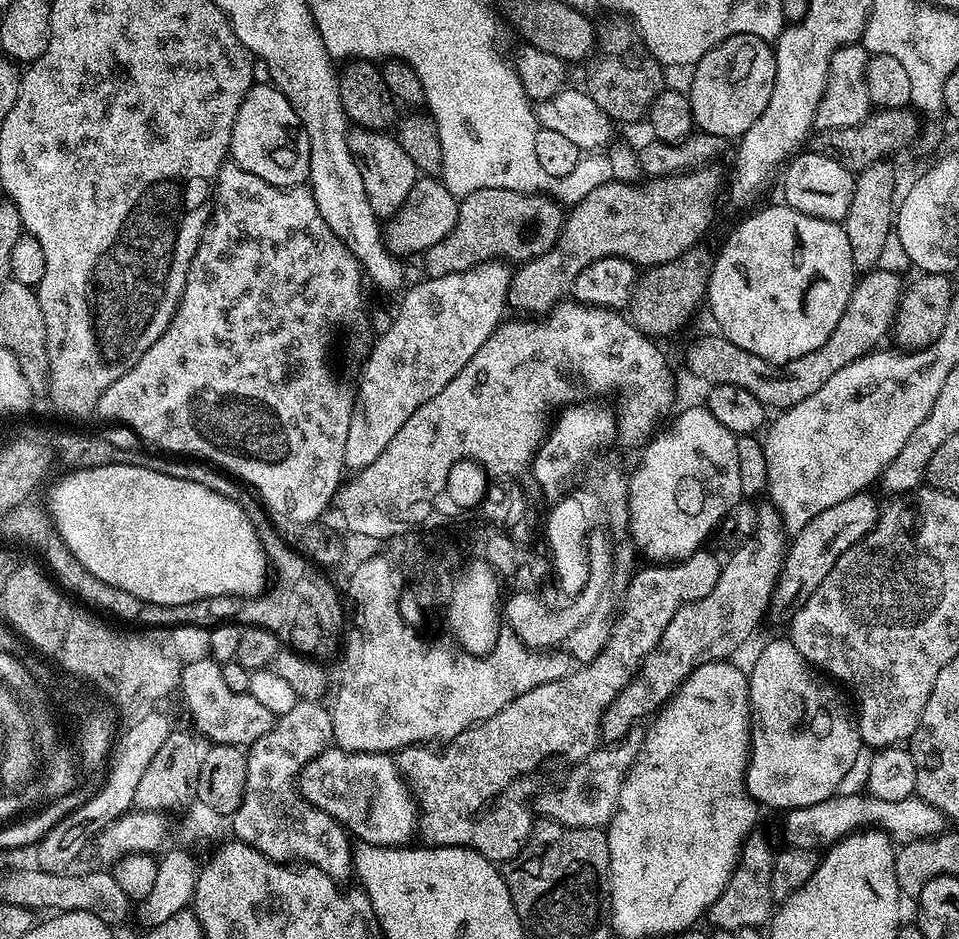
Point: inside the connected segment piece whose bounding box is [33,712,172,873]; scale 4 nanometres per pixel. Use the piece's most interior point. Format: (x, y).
(134, 749)

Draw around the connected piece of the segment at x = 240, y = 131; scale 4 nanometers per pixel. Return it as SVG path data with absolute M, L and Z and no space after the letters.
M253 83L252 89L246 94L242 106L238 110L238 118L234 118L232 131L231 159L242 170L262 178L262 182L270 182L270 186L279 188L295 188L308 184L310 174L310 142L308 136L300 127L298 114L290 106L287 98L271 83Z

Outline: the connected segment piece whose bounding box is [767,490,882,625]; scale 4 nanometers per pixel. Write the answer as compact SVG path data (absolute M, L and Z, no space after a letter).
M865 490L846 498L846 502L838 502L838 506L830 506L818 514L805 528L791 537L784 553L784 565L772 595L772 605L768 607L767 619L776 624L787 625L795 616L796 611L804 605L822 586L822 578L834 570L834 562L850 550L850 546L859 544L860 540L878 522L882 511L881 505L876 505L871 491Z

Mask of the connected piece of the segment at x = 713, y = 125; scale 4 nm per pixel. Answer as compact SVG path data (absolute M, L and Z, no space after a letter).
M738 34L714 46L691 69L692 89L687 89L686 95L692 104L692 118L695 127L702 132L725 138L743 136L754 122L766 110L766 102L770 102L770 94L774 94L774 78L776 77L776 54L769 41L758 38L754 34Z

